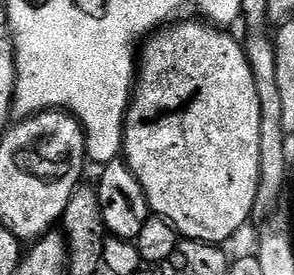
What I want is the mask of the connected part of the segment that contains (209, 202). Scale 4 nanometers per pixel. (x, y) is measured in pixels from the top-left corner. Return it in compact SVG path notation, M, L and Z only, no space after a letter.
M196 19L197 21L181 21L176 23L166 24L164 27L158 28L156 32L152 34L140 46L139 49L139 64L137 66L137 75L135 78L135 84L133 86L133 96L129 99L129 109L125 113L125 136L123 138L123 160L129 169L135 175L135 179L139 179L139 183L143 187L143 191L147 195L147 203L150 210L158 217L164 217L166 221L170 221L172 225L177 228L178 234L182 238L191 241L206 241L212 245L218 243L225 243L228 237L233 237L245 224L249 221L249 216L252 218L255 213L255 206L257 204L257 188L259 187L259 94L255 92L255 75L251 75L251 67L247 63L247 55L245 54L244 44L240 40L237 41L229 34L224 28L218 27L212 23L206 23L204 20Z

